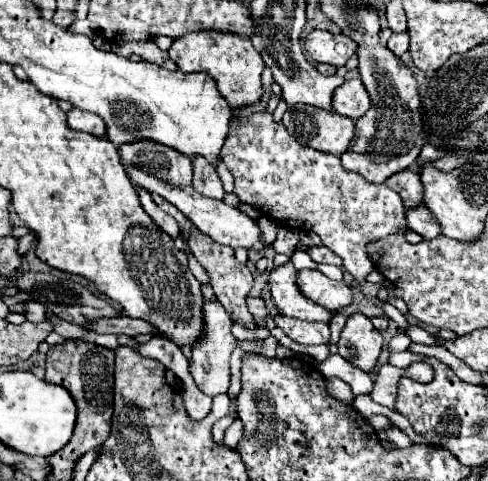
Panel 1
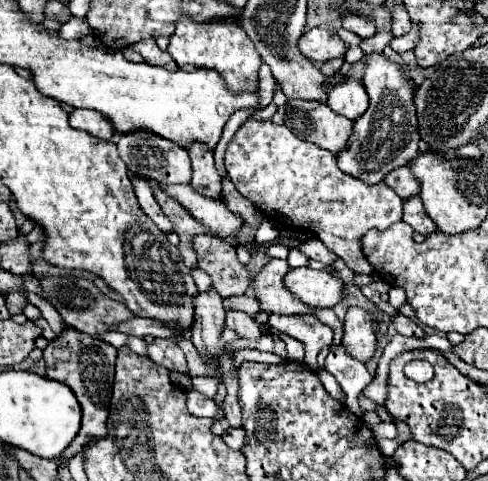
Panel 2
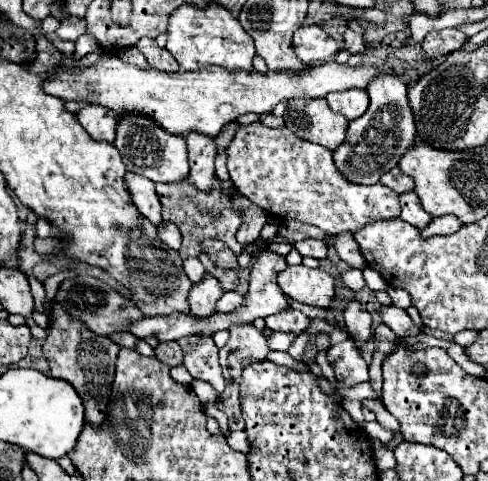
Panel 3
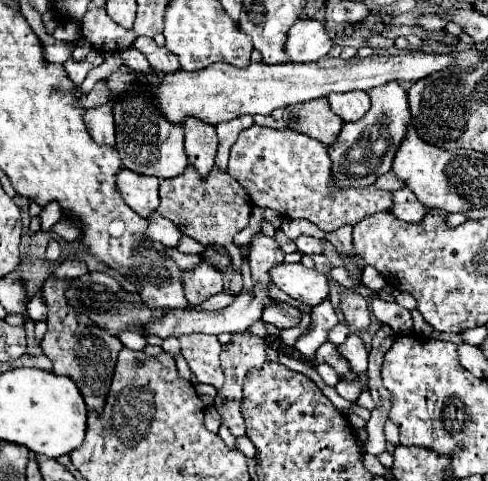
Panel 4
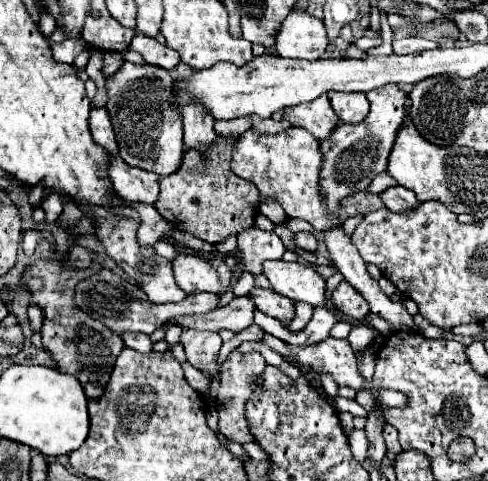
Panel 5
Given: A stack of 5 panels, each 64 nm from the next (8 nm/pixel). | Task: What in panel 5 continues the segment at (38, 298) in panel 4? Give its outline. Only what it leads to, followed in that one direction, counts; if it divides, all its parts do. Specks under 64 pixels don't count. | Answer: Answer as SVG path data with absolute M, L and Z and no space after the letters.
M30 304L30 306L28 306L28 318L30 318L32 330L38 332L40 326L42 326L42 322L44 322L44 312L42 312L42 308L36 306L36 304Z

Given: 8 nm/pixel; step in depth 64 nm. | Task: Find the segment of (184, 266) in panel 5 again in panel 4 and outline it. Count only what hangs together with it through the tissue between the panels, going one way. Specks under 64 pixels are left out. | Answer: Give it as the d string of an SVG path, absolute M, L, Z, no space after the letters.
M202 262L196 270L184 272L184 292L192 306L200 306L214 294L222 292L222 274Z

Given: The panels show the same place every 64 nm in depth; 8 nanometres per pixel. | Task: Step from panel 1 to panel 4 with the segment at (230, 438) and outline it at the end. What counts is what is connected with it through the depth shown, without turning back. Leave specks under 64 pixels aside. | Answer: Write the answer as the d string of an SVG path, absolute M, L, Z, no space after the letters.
M246 436L236 438L236 448L246 456L246 458L256 458L256 448L250 444L250 440Z

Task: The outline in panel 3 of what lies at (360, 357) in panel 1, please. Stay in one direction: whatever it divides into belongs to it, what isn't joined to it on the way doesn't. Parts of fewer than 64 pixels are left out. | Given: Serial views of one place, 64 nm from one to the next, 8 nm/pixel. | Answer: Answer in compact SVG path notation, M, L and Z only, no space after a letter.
M350 302L348 308L344 310L344 322L346 322L346 332L350 336L350 340L356 342L356 348L360 352L364 352L362 344L366 340L370 340L372 336L372 314L364 308L364 304L360 302Z

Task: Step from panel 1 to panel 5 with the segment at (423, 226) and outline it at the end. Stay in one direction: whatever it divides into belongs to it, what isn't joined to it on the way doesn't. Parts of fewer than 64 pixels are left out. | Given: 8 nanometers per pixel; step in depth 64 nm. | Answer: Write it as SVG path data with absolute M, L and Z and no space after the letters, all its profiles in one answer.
M394 186L394 188L388 188L386 192L382 192L382 200L388 210L398 212L398 214L418 208L418 200L416 200L414 192L408 188L402 188L402 186Z

